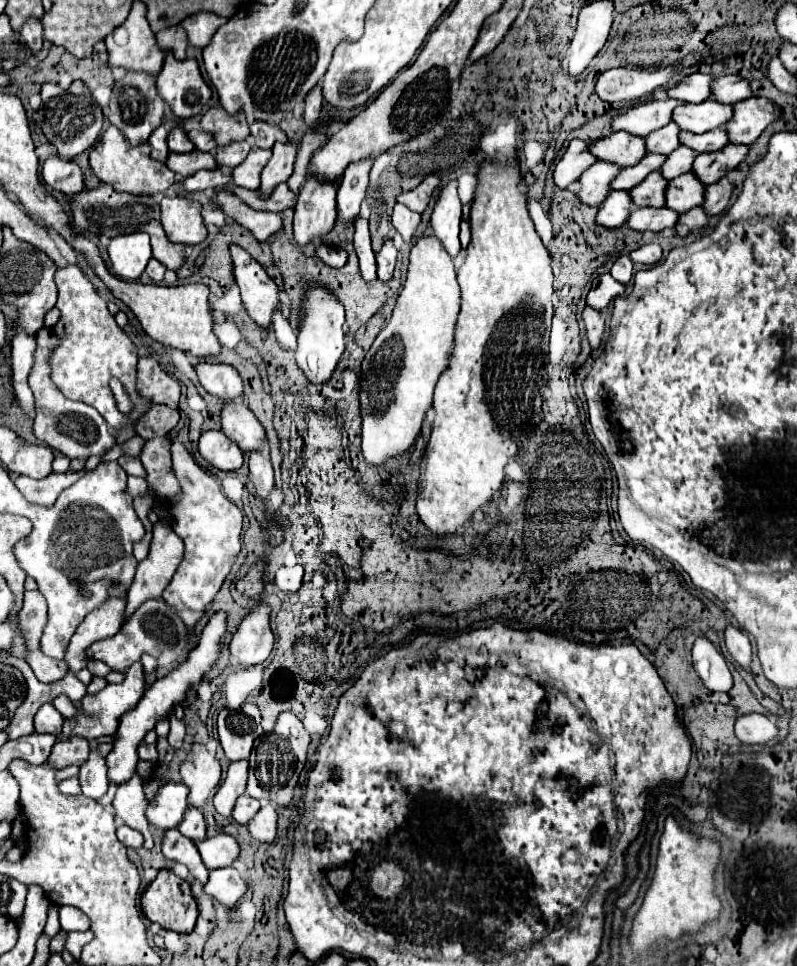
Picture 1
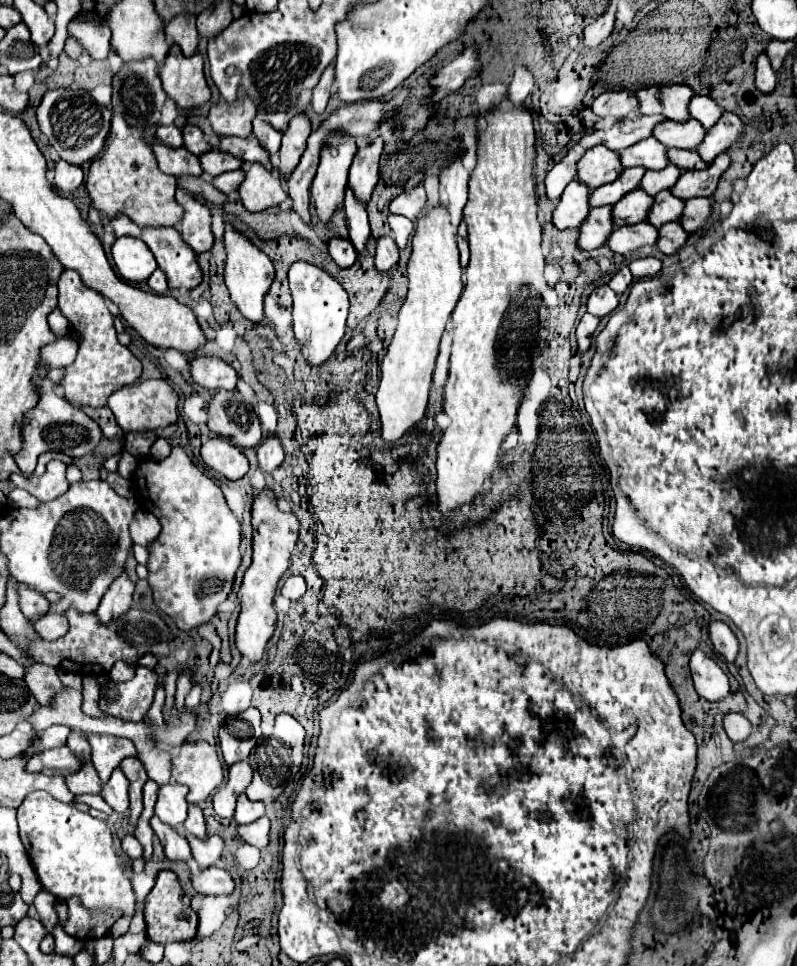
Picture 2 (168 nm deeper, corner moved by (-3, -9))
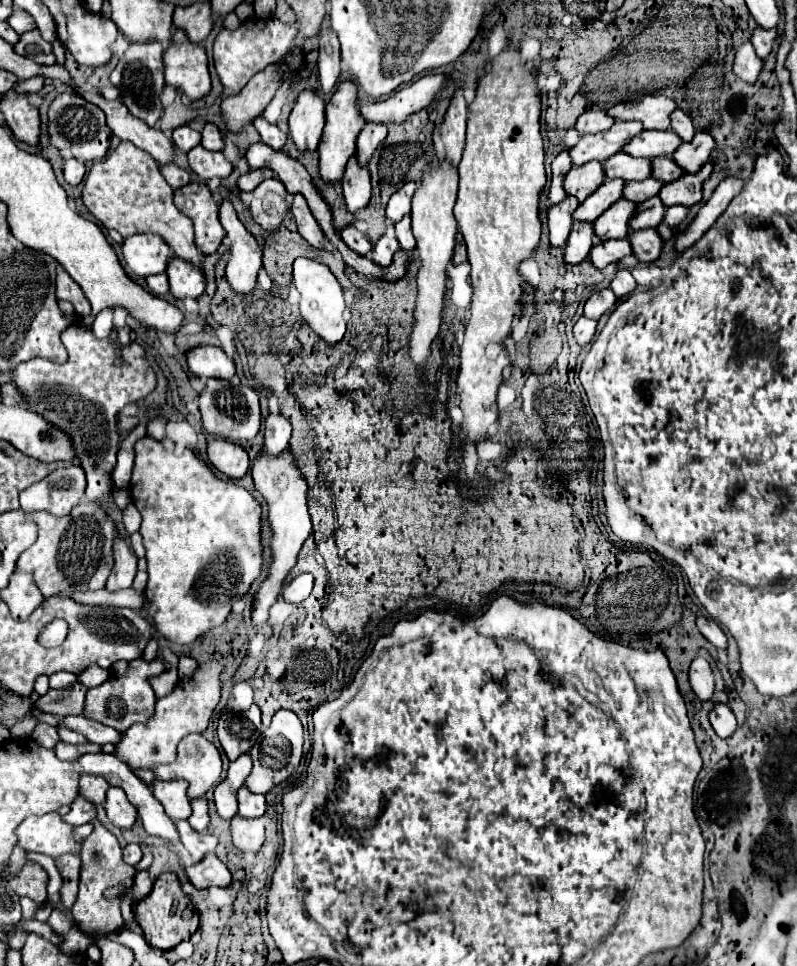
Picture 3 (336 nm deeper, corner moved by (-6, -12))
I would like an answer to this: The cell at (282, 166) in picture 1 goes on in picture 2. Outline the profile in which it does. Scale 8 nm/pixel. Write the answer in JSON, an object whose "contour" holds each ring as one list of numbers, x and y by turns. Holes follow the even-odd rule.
{"contour":[[298,113,290,119,280,147,280,167,278,167,280,173,294,171,302,153,306,151,306,139,310,137,310,133,312,133,310,119,304,113]]}

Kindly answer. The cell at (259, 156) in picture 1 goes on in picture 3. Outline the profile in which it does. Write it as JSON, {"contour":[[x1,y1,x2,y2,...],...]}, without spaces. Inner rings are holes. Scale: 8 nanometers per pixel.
{"contour":[[267,178,263,180,253,192,253,200,249,204,249,210,253,214,253,218,267,230,275,230,281,222,285,212,289,210,287,202,285,202,285,194,287,190,283,188,283,184,277,178]]}

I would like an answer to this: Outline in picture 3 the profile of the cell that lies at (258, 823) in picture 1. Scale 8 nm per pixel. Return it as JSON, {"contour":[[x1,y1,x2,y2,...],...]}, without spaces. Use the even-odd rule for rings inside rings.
{"contour":[[235,816,231,820,231,834,233,834,233,846,237,850,259,852,265,840,265,826,261,818,243,820,241,816]]}

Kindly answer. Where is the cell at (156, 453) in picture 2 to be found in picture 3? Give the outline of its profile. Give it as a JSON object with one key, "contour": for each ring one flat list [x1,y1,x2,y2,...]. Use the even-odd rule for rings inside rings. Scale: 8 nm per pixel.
{"contour":[[155,418,147,424,147,436,153,436,155,440,165,438,165,418]]}

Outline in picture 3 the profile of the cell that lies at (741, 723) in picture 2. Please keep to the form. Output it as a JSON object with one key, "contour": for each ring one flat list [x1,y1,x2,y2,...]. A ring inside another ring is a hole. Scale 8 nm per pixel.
{"contour":[[717,704,713,708,713,712,709,714,709,720,711,720,711,726,713,730,717,732,717,736,721,738,729,738,735,734,737,730,737,718,733,714,733,710,725,704]]}

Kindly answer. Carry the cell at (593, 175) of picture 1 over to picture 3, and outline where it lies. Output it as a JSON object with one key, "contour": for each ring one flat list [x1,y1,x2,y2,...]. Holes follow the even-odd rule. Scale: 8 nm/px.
{"contour":[[567,196,563,202,549,208,549,240,551,246,565,246,567,236,573,228,573,212,579,206,579,200,575,196]]}

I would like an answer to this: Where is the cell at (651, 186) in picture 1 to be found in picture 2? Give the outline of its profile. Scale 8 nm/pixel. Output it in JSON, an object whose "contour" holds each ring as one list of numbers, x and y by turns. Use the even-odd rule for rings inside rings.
{"contour":[[634,189,632,193,626,193,624,199,620,199,616,205,612,205,614,225,636,225,640,221,646,221,650,207,652,197,642,189]]}

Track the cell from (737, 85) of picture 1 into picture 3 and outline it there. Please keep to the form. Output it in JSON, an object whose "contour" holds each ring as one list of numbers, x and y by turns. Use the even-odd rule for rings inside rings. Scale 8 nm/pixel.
{"contour":[[675,110,673,112,673,118,671,118,673,122,671,122,671,130,673,132,677,132,685,142,691,142,693,140,693,136,695,136,695,126,693,126,693,120,691,120,691,116,687,114,687,112,683,112,683,110]]}

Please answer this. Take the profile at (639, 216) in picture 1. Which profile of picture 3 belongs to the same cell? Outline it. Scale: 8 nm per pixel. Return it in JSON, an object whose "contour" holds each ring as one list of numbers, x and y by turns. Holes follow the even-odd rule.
{"contour":[[623,238,623,240,605,240,597,246,593,246,589,258,597,268,605,268,607,264,619,262,621,258,625,258,629,254,633,254,631,242,627,238]]}

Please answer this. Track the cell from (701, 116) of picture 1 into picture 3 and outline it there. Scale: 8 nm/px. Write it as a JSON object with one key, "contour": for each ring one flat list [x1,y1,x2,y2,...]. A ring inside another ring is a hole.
{"contour":[[645,130,623,152,631,156,647,156,647,158,657,158,657,156,671,156,683,140,673,132,673,130]]}

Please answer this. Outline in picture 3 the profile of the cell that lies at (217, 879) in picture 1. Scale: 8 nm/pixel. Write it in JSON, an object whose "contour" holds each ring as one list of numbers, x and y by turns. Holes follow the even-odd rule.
{"contour":[[215,854,205,856,205,860,189,866,185,872,189,876,189,882,197,890,207,890,211,886,227,888,231,884,231,872,227,870,227,866]]}

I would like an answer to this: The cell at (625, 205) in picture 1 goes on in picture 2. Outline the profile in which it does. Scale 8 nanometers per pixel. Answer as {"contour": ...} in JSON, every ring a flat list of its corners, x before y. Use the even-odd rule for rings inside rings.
{"contour":[[596,207,590,209,588,217,584,219,584,225,580,225,580,237,576,245,584,251,598,249,606,243,608,235,614,231,612,225,612,207]]}

